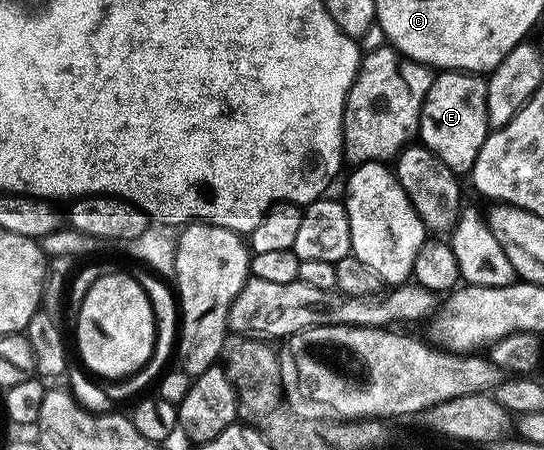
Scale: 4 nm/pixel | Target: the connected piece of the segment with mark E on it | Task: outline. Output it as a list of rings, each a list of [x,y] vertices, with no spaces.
[[[439,70],[422,102],[418,122],[421,146],[427,147],[448,169],[462,177],[473,172],[474,162],[492,128],[488,121],[486,79],[468,71]]]

